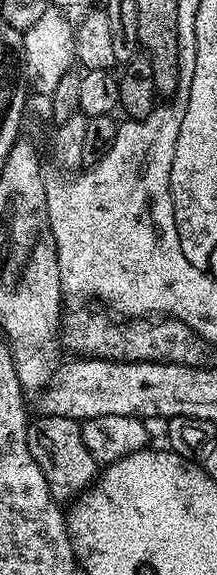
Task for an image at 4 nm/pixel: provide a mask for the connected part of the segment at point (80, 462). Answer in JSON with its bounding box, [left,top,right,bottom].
[26,414,100,502]

